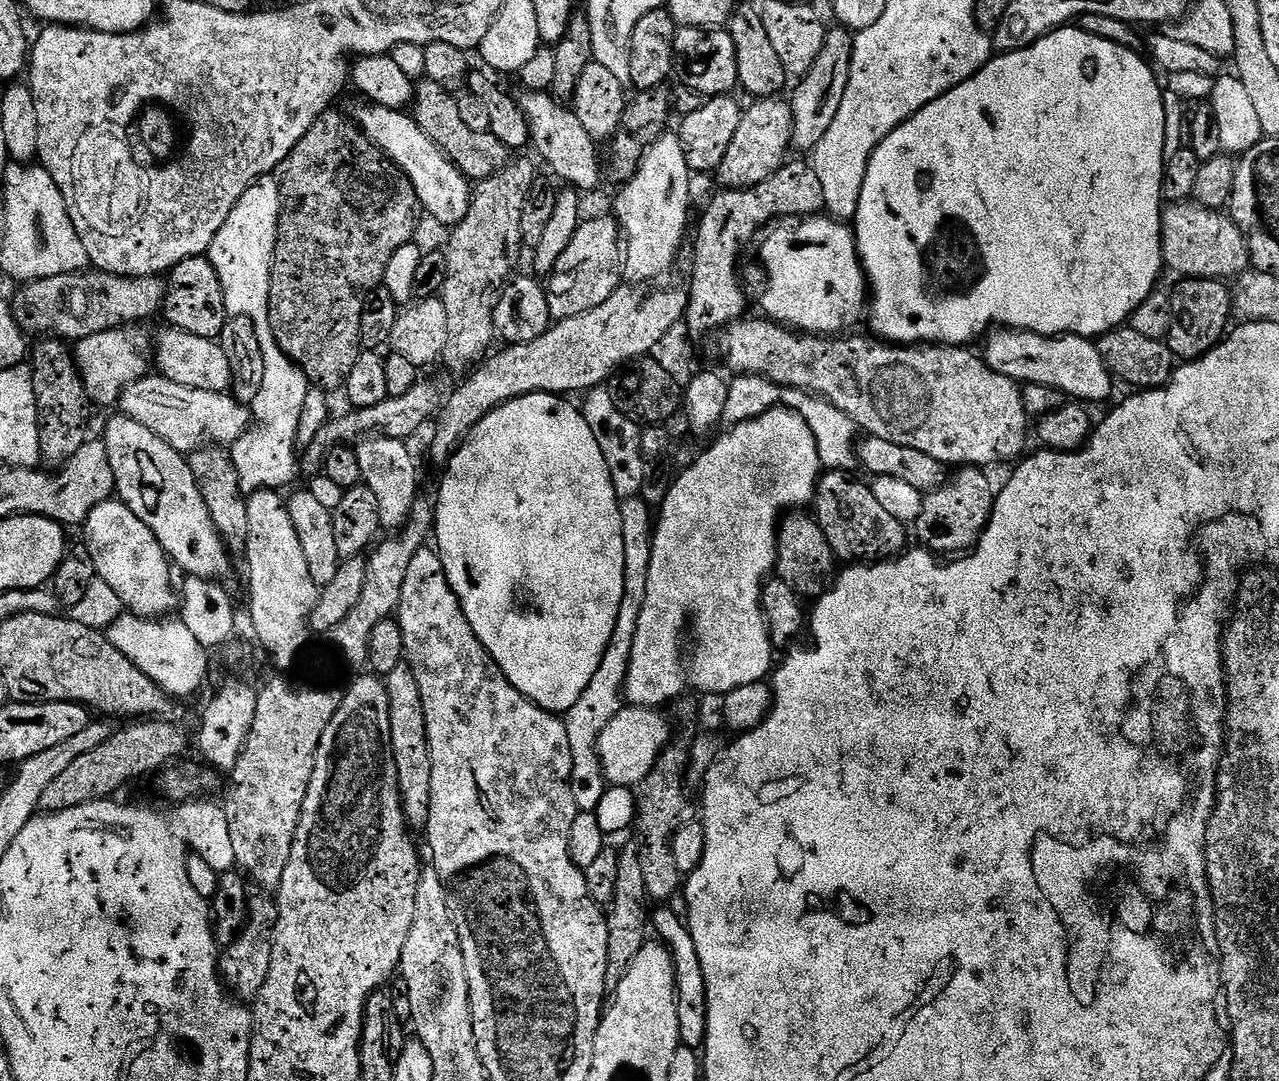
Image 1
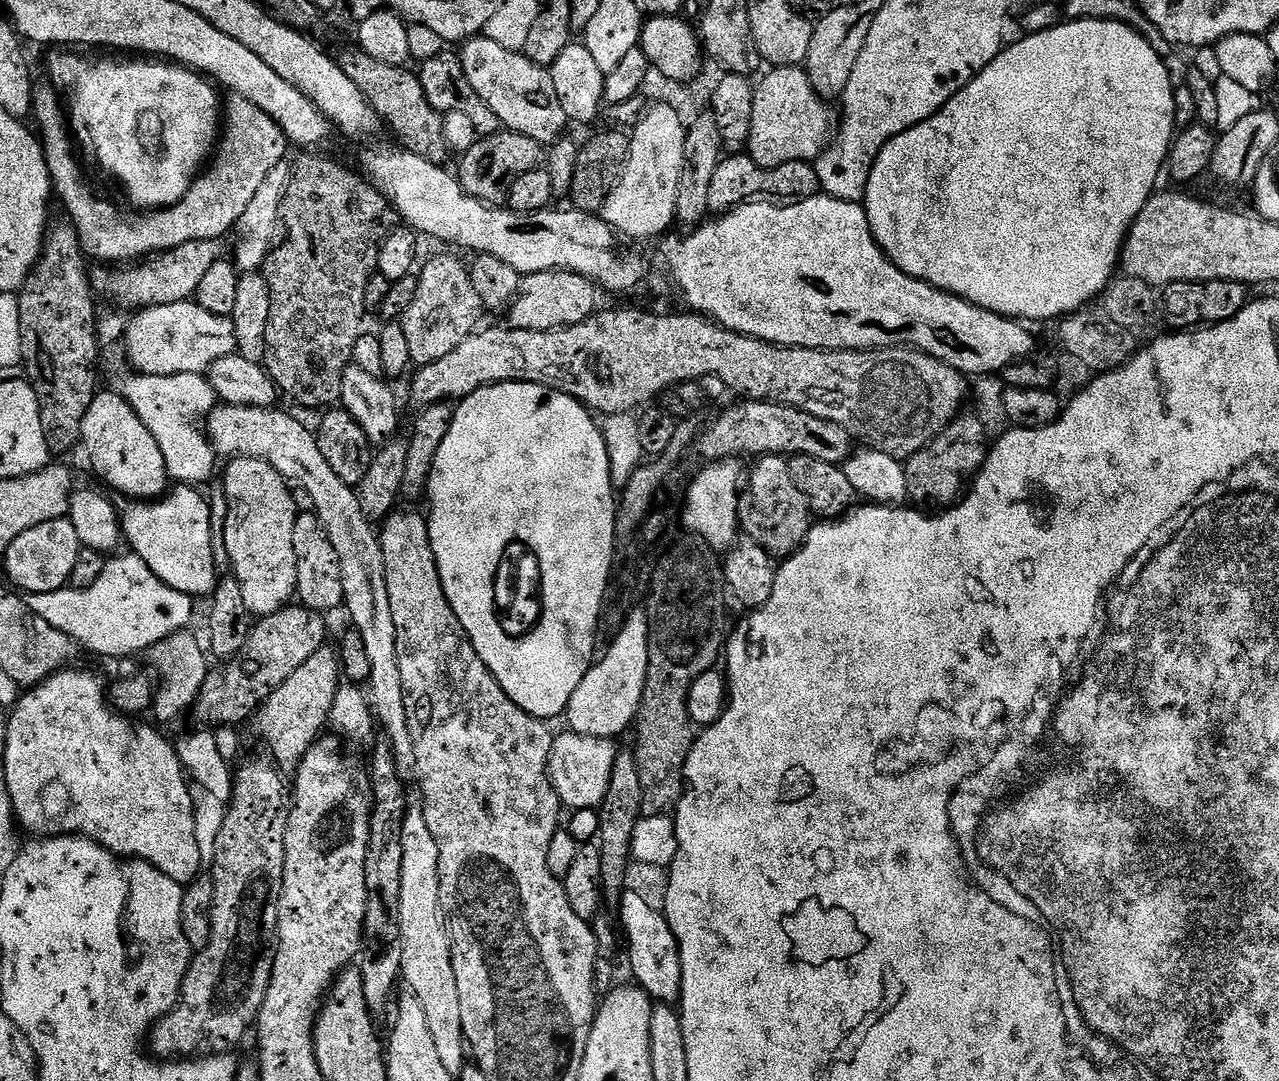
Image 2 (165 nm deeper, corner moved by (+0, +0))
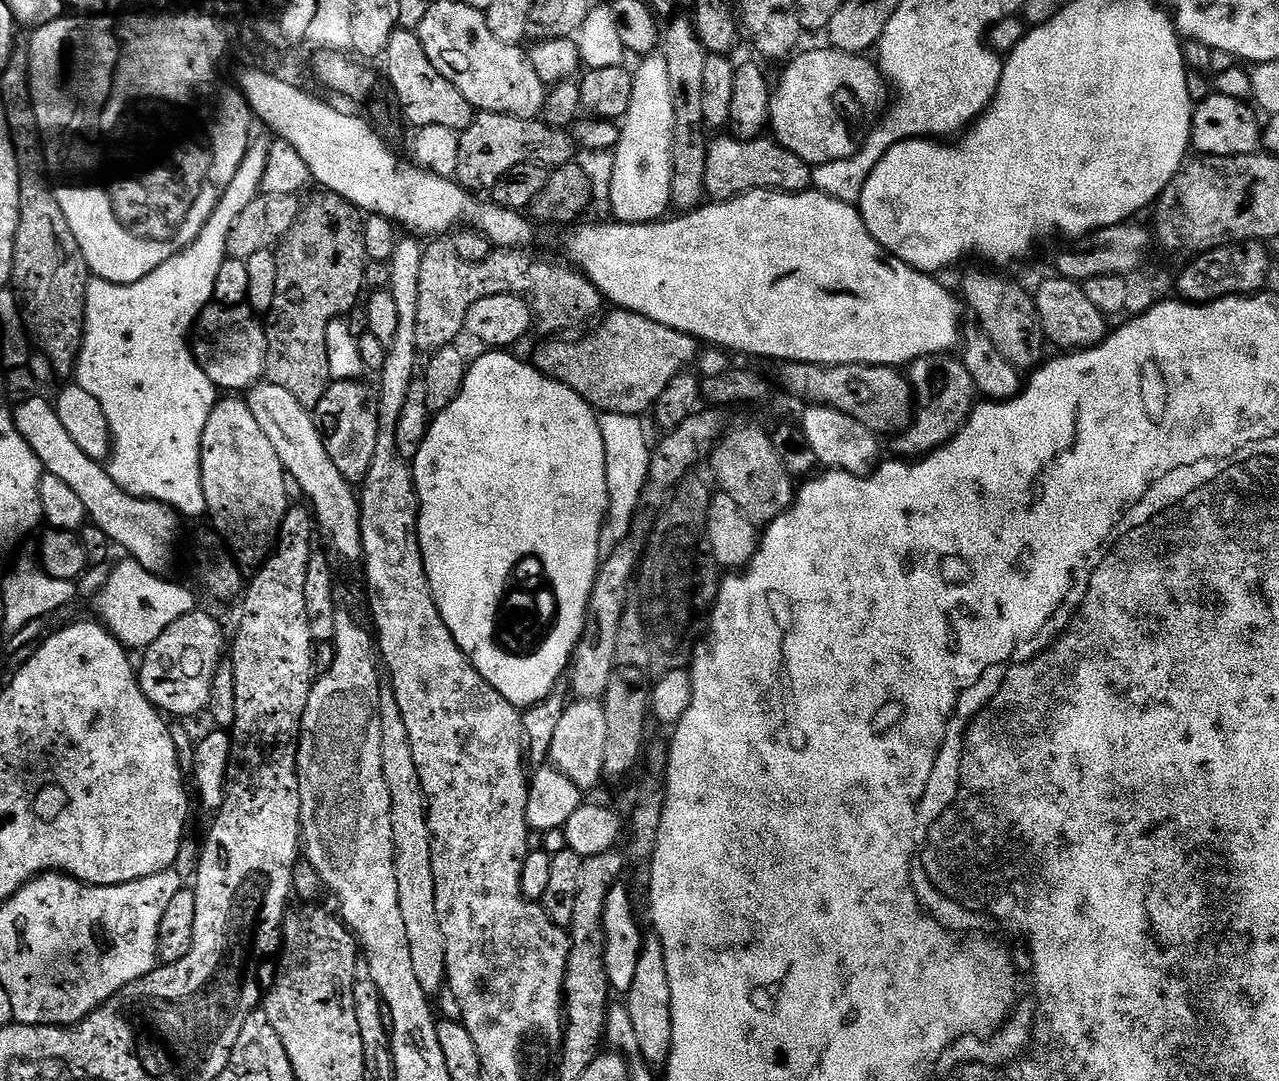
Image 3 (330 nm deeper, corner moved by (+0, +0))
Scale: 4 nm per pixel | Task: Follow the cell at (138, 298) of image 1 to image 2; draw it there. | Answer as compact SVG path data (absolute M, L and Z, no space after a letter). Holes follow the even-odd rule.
M223 239L186 242L182 246L171 248L169 252L159 255L155 262L140 262L129 267L132 268L129 272L104 270L108 272L100 272L97 276L95 273L95 291L105 292L108 296L113 295L118 303L129 304L132 310L152 308L156 304L173 304L183 300L192 300L196 295L198 282L202 282L206 270L210 270L214 262L225 259L224 243Z

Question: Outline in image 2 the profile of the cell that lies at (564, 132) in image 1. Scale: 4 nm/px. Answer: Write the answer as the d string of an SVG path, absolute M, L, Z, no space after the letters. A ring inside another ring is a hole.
M483 34L463 41L461 48L464 49L459 49L458 55L466 82L494 110L507 131L526 134L526 138L534 138L542 146L551 146L565 135L567 128L564 127L569 127L570 121L566 110L562 110L562 102L558 102L551 71L545 65L530 62L523 52L506 50L506 46L490 42Z

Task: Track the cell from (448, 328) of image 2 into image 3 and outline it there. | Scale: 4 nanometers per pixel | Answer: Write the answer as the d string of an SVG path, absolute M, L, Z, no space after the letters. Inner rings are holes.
M436 238L427 243L419 266L418 318L415 322L417 349L421 353L433 354L453 345L463 333L469 307L485 296L493 296L498 292L523 296L532 305L535 327L548 332L544 334L564 334L567 328L576 328L587 320L595 321L601 315L600 307L606 304L599 289L575 267L567 263L559 264L532 250L494 250L482 263L474 264L459 257L449 239Z

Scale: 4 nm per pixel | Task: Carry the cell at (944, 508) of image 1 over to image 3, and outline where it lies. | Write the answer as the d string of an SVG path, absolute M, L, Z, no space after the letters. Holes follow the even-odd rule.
M956 354L923 356L913 360L906 372L906 379L912 386L915 396L912 423L899 433L896 448L901 457L919 458L941 448L953 440L960 425L968 420L972 413L978 393L970 370L966 370L963 359Z

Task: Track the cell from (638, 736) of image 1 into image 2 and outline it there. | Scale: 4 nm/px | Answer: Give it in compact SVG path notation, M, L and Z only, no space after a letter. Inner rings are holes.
M564 730L552 741L552 752L548 756L548 779L565 809L595 808L606 796L610 784L610 774L618 751L612 740L603 740L597 736L583 736L571 730Z

